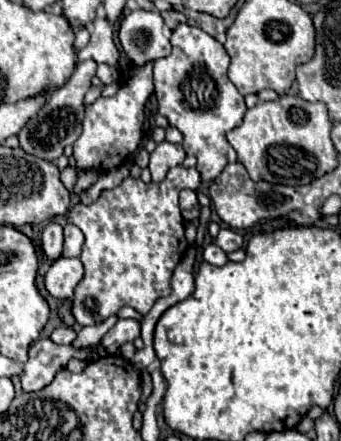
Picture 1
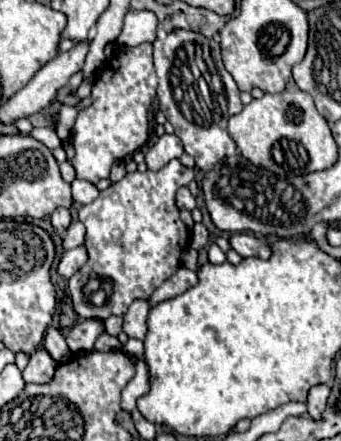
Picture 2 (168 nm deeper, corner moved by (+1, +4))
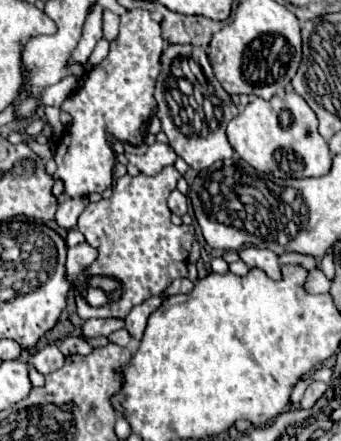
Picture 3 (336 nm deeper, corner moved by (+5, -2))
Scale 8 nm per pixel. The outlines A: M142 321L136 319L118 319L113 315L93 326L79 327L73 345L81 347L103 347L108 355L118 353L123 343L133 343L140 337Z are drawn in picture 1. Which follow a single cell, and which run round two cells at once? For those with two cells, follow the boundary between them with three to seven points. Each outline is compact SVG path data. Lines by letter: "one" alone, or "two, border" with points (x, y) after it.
A: two, border (118, 319), (102, 336), (97, 346)

